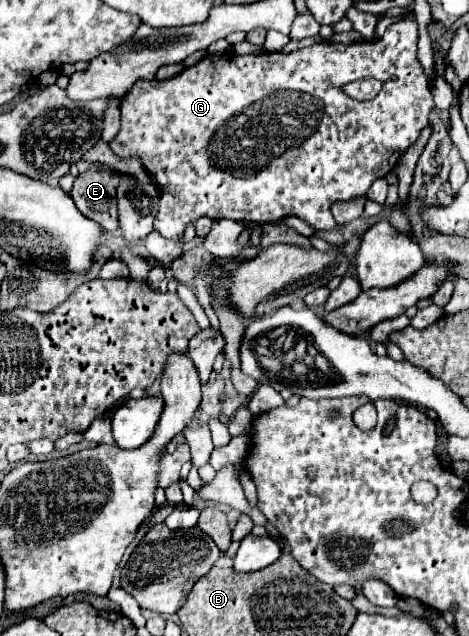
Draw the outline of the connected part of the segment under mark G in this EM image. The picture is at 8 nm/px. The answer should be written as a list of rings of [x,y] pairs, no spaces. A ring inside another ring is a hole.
[[[406,17],[404,21],[392,23],[384,37],[376,41],[356,41],[350,45],[334,45],[334,43],[314,43],[310,47],[292,51],[288,55],[284,53],[260,53],[260,55],[236,55],[236,53],[224,53],[224,55],[206,55],[200,59],[196,65],[180,71],[176,77],[170,79],[152,79],[152,81],[138,81],[130,89],[130,93],[122,99],[120,103],[120,131],[118,135],[110,141],[110,149],[118,157],[140,157],[144,169],[150,173],[154,179],[158,191],[160,191],[160,209],[154,221],[154,229],[166,237],[166,239],[176,239],[182,237],[184,229],[188,225],[194,225],[200,217],[208,217],[212,221],[220,219],[230,219],[238,223],[278,223],[284,217],[298,217],[312,225],[316,231],[326,231],[334,229],[336,221],[334,220],[330,205],[334,201],[348,201],[358,195],[366,195],[368,187],[372,185],[374,179],[386,177],[398,163],[402,151],[416,143],[420,137],[420,131],[428,127],[428,113],[434,107],[432,93],[428,87],[428,77],[424,75],[424,69],[416,57],[418,49],[418,25],[416,19]],[[362,77],[374,77],[382,81],[380,93],[370,99],[370,101],[354,101],[346,93],[340,91],[340,85],[362,79]]]

